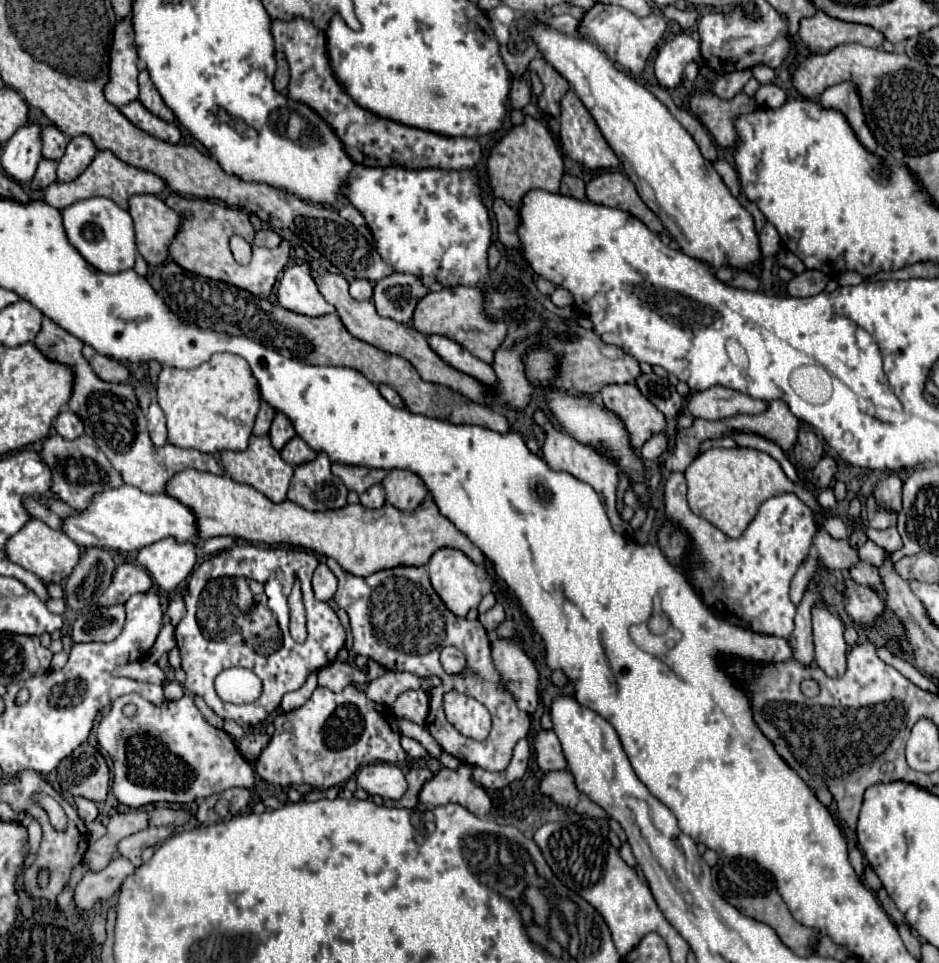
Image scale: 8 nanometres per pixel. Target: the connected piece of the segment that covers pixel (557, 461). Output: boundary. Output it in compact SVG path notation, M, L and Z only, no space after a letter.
M541 411L535 413L535 421L547 429L547 439L545 439L545 445L543 445L543 459L545 463L553 469L553 471L565 471L569 475L573 475L575 479L591 485L599 497L603 497L603 503L605 503L605 509L607 509L607 515L613 523L613 529L621 535L629 535L631 533L631 527L629 523L625 523L621 517L619 517L619 511L617 511L617 505L615 505L615 491L617 491L617 481L619 481L619 469L615 467L613 461L609 461L607 457L601 457L597 451L589 449L587 445L581 445L577 443L573 437L569 437L567 433L555 429Z

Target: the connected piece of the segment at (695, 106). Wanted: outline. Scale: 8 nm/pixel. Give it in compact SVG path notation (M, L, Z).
M697 93L691 99L691 109L713 135L715 143L719 147L731 149L737 143L735 119L739 115L753 113L757 105L745 93L735 95L731 101L723 101L713 93Z

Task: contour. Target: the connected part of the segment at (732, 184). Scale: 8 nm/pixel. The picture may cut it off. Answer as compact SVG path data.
M715 161L715 171L721 175L721 179L723 179L723 183L729 187L729 191L735 195L735 197L739 197L739 179L737 179L737 173L735 173L735 169L727 163L727 161Z

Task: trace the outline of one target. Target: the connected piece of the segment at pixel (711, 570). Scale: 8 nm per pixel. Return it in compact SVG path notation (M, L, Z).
M671 473L665 483L665 515L671 517L693 543L687 577L703 603L721 619L765 635L787 639L793 631L795 605L789 599L789 583L799 563L807 557L817 531L813 511L795 495L783 493L767 499L757 517L739 539L725 537L707 519L695 515L687 505L687 483L683 473Z

